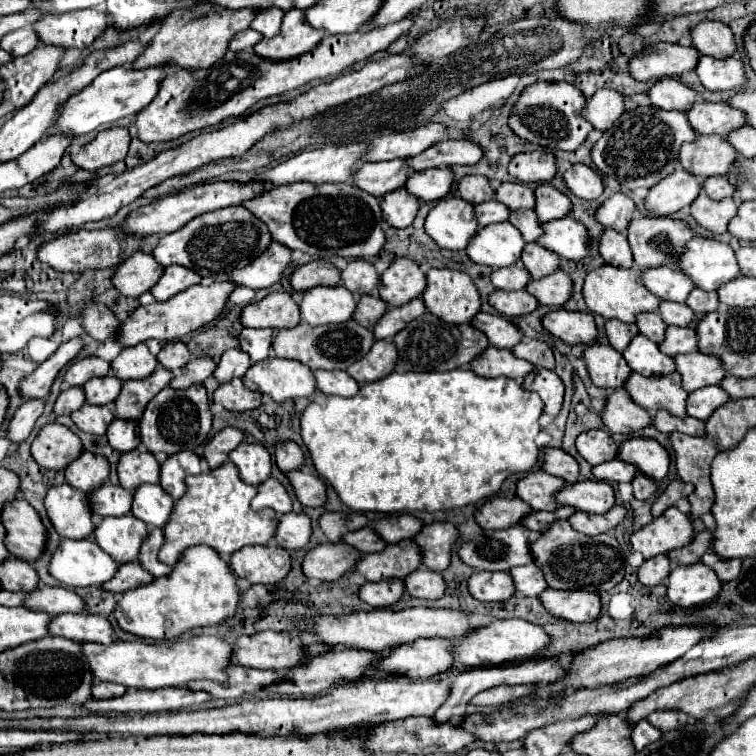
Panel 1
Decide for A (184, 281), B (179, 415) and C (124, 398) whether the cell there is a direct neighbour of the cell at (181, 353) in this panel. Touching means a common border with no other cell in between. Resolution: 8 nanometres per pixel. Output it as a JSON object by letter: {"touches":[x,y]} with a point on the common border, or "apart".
{"A":"apart","B":"apart","C":{"touches":[166,368]}}

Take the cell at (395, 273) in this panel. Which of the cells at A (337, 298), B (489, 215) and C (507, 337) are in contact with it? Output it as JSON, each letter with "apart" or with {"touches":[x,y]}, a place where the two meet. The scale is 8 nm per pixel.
{"A":"apart","B":"apart","C":"apart"}

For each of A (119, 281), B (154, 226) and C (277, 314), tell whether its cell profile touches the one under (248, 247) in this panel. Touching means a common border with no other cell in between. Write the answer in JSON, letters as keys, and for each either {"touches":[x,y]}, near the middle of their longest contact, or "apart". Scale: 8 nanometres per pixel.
{"A":{"touches":[158,260]},"B":{"touches":[201,214]},"C":"apart"}

